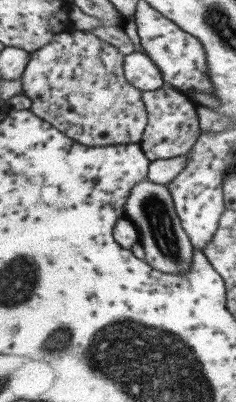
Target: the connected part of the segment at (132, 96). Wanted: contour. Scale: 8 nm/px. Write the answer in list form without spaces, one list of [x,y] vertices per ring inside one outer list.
[[[74,29],[62,32],[52,39],[52,43],[48,43],[47,46],[32,54],[31,60],[21,78],[23,93],[32,101],[31,110],[39,116],[39,118],[50,122],[53,126],[61,129],[61,132],[64,132],[69,138],[79,141],[81,144],[86,144],[90,147],[98,147],[140,143],[144,138],[146,128],[148,128],[148,108],[146,107],[145,101],[142,99],[143,91],[137,88],[133,83],[130,83],[125,74],[125,57],[125,54],[123,54],[119,48],[111,46],[109,42],[103,42],[103,39],[99,38],[95,33]]]

